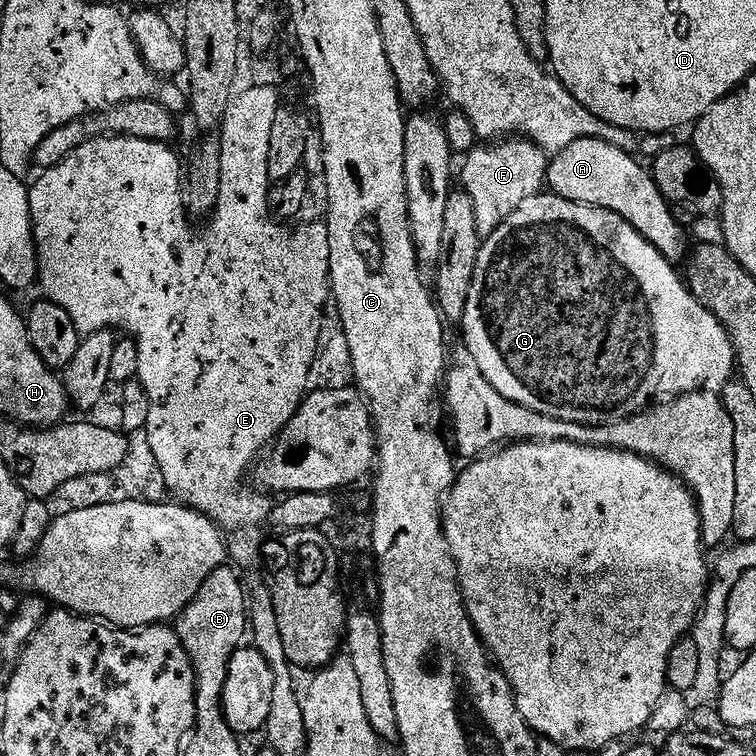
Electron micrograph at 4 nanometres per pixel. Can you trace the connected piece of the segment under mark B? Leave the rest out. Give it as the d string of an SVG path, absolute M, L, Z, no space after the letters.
M213 574L209 576L204 587L200 589L198 595L188 607L180 613L176 629L179 634L180 641L186 654L190 658L192 668L196 672L196 716L204 716L204 724L216 724L216 720L224 717L224 687L226 686L226 678L228 677L228 666L232 663L237 655L240 643L244 640L244 634L249 631L249 605L240 597L240 588L236 584L231 584L224 577L224 574Z

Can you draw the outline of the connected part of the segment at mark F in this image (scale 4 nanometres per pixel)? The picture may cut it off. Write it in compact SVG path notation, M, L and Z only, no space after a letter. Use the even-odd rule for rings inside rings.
M510 138L480 147L484 148L467 158L460 184L473 200L477 233L485 240L514 210L541 193L549 161L543 149L524 138Z

